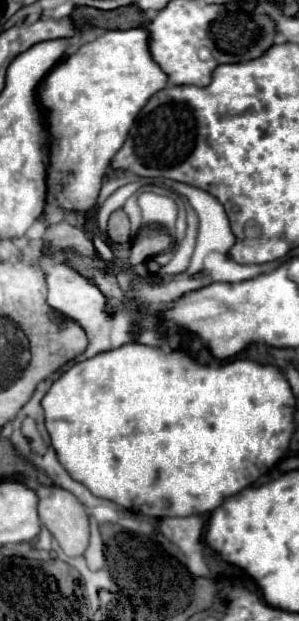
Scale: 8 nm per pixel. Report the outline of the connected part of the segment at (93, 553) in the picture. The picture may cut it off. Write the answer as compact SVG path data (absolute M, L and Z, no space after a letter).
M91 519L91 525L93 525L93 535L91 535L91 543L85 551L85 559L87 559L87 565L89 569L101 569L105 567L105 555L103 555L103 541L101 541L101 535L97 531L97 521Z

